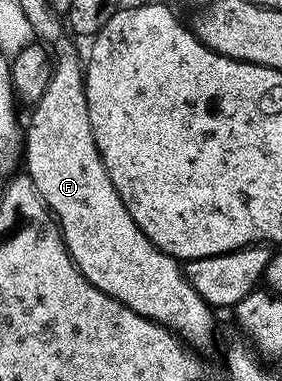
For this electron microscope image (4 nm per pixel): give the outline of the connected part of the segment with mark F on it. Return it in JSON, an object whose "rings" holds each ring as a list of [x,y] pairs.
{"rings":[[[69,42],[56,43],[55,53],[53,49],[53,72],[34,109],[31,126],[28,124],[25,129],[25,161],[27,157],[25,173],[33,179],[35,190],[39,192],[43,204],[57,222],[63,246],[71,256],[73,264],[79,269],[79,274],[105,295],[137,311],[137,315],[166,327],[184,345],[200,347],[199,345],[209,344],[215,337],[216,310],[193,291],[187,276],[183,274],[183,265],[168,253],[162,253],[140,231],[133,217],[129,215],[121,195],[117,195],[113,179],[109,179],[109,171],[95,145],[95,130],[89,123],[85,65],[81,57],[79,61],[78,51]]]}

